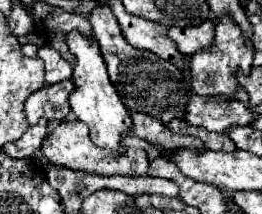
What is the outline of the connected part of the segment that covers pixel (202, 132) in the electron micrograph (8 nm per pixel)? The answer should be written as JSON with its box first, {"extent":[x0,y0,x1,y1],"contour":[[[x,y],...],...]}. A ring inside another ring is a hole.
{"extent":[181,123,237,153],"contour":[[[183,123],[181,129],[183,129],[183,131],[181,131],[183,135],[195,135],[195,137],[199,137],[199,139],[205,143],[205,147],[211,149],[211,151],[231,153],[231,151],[237,149],[237,147],[233,145],[233,141],[231,141],[225,133],[209,133],[207,129],[193,127],[193,125],[189,125],[189,123]]]}

